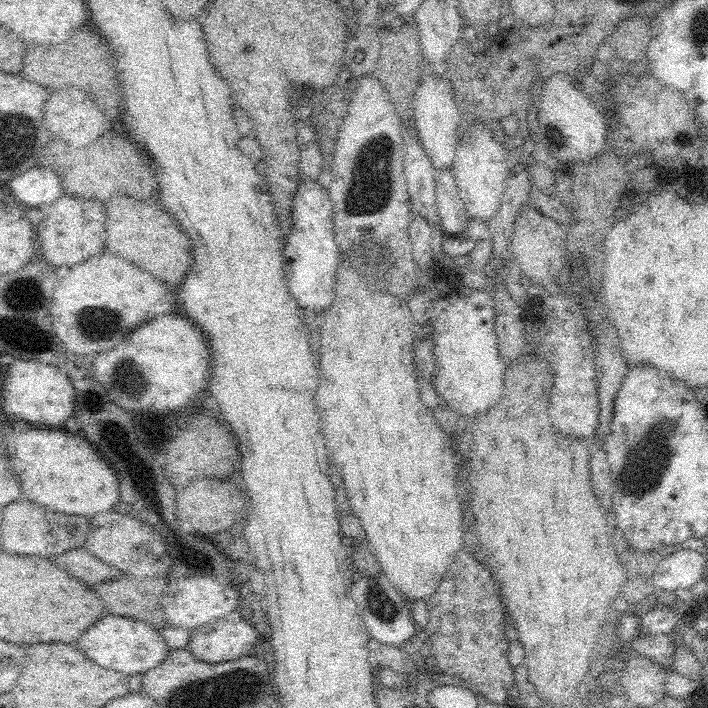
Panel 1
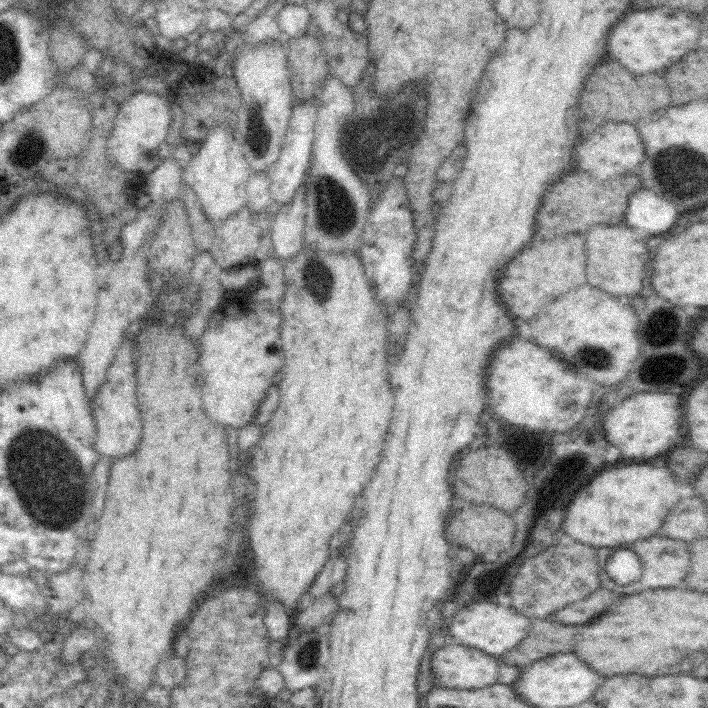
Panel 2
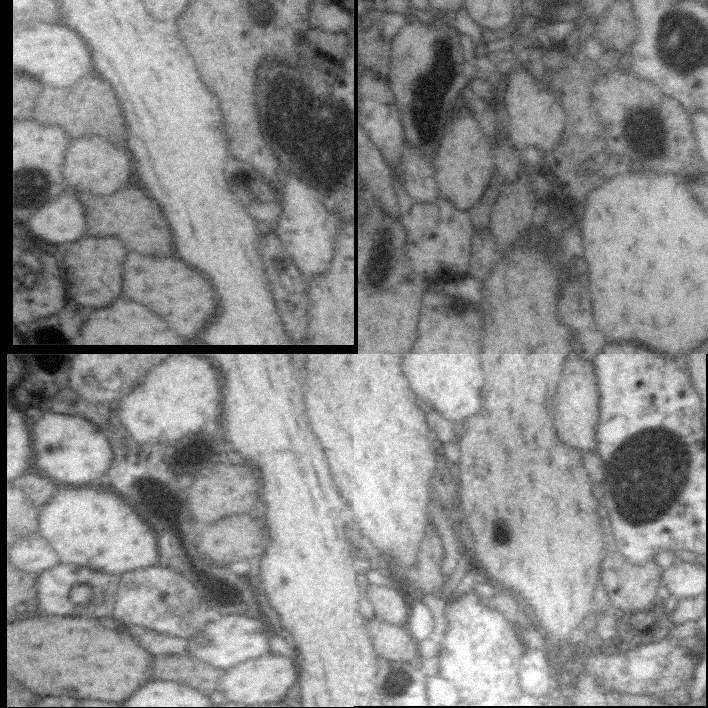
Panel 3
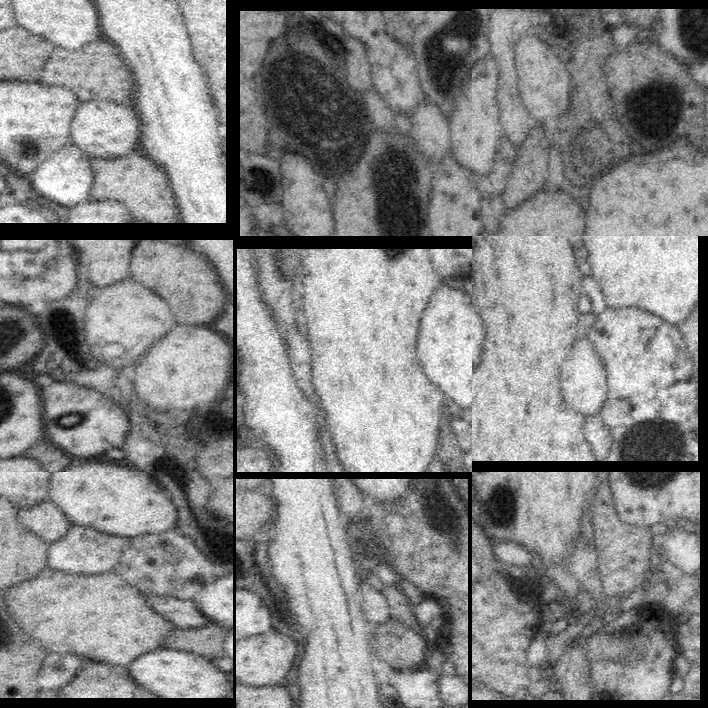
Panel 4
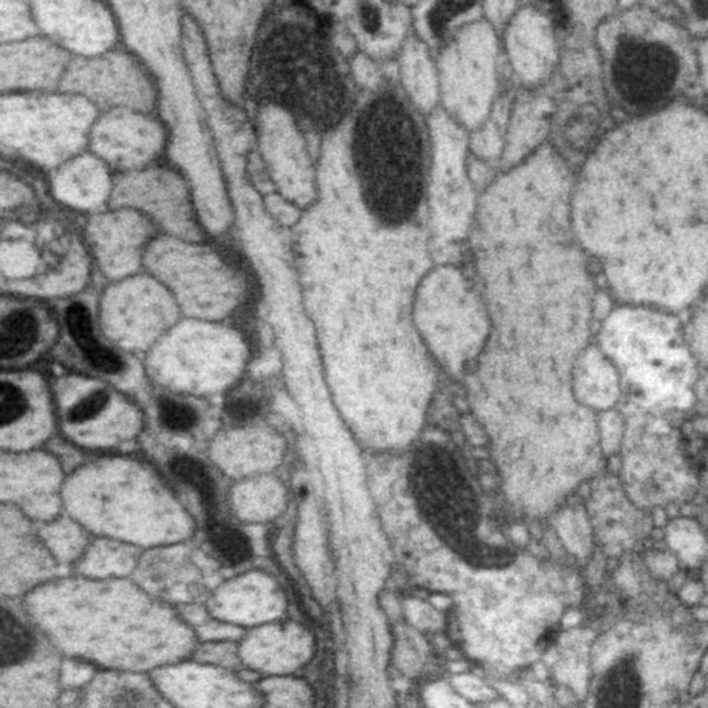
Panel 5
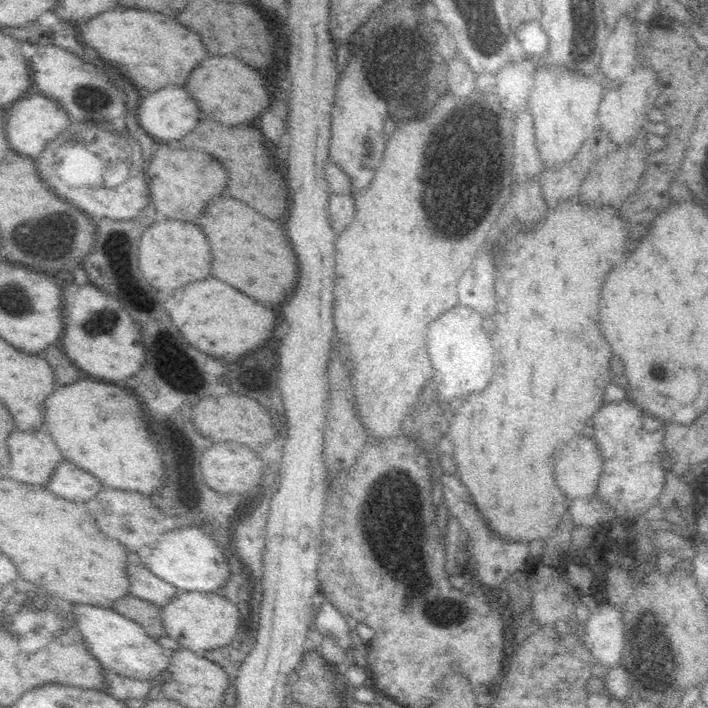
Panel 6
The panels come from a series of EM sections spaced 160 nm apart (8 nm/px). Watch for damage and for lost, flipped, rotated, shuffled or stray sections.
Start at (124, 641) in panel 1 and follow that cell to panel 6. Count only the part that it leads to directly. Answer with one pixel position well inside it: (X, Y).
(118, 643)

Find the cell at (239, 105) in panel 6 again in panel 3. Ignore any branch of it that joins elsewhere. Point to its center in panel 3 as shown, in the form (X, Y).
(91, 164)

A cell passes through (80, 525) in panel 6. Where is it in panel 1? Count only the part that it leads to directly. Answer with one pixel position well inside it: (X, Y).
(29, 600)

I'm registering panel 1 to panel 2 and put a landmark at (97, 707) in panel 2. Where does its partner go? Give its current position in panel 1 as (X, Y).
(598, 673)

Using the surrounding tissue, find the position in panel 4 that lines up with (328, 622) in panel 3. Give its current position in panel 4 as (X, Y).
(323, 610)

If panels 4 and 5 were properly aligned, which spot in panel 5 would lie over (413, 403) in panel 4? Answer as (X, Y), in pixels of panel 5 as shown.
(413, 391)

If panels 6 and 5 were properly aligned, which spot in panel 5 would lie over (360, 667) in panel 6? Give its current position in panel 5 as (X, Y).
(459, 632)

